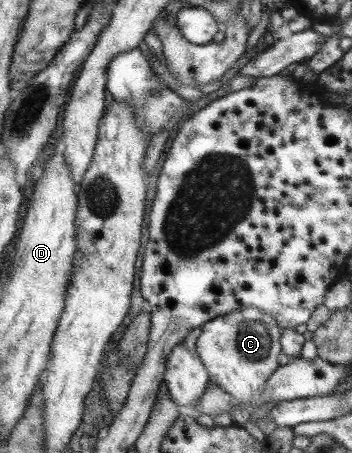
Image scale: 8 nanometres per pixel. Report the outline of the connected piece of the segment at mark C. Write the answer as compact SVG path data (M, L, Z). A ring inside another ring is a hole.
M239 307L203 323L196 339L196 352L210 381L227 391L231 399L243 403L250 414L261 407L259 391L265 379L280 366L277 362L281 353L279 328L271 315L253 307Z

